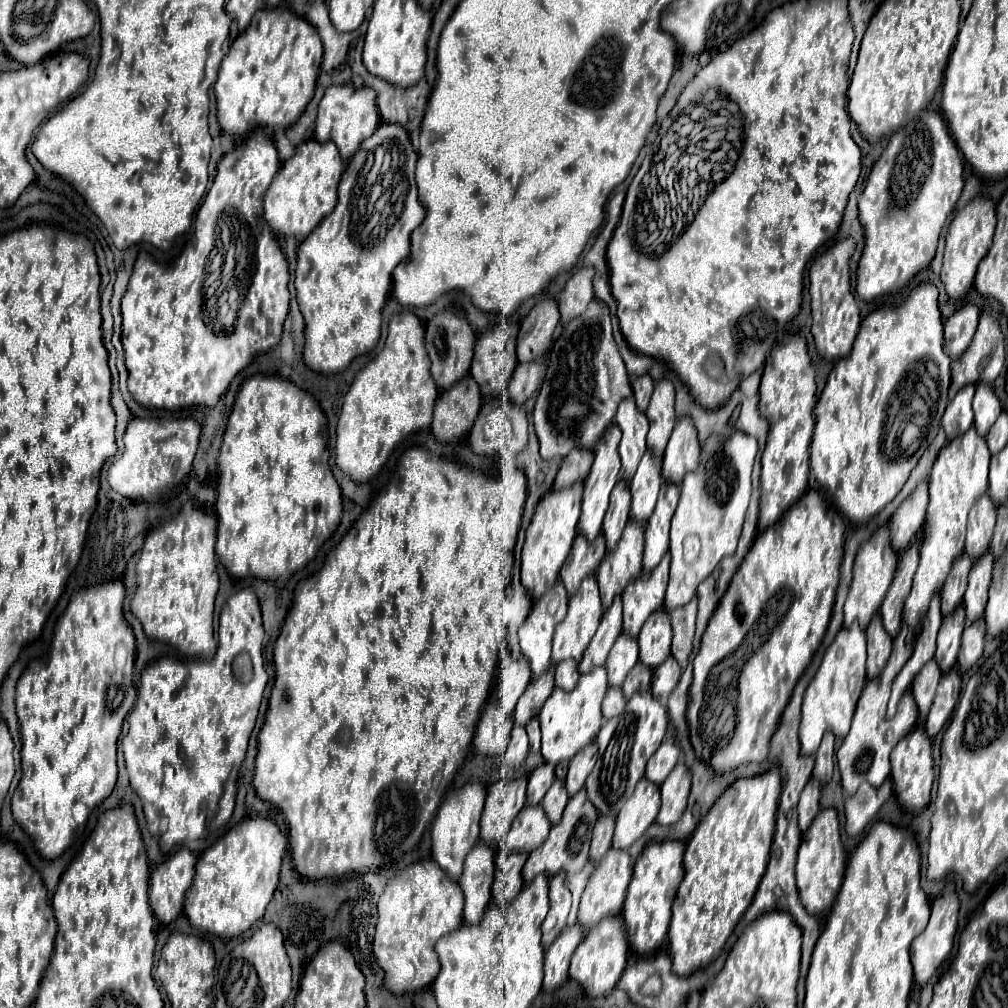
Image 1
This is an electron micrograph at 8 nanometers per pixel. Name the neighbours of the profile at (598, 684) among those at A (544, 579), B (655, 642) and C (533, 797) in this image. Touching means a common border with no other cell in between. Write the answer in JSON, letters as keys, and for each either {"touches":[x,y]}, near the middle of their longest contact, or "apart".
{"A":"apart","B":"apart","C":{"touches":[551,764]}}

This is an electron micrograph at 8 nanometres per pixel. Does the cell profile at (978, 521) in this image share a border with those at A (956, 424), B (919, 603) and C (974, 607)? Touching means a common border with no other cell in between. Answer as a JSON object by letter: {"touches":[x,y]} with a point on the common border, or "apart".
{"A":"apart","B":{"touches":[968,516]},"C":{"touches":[981,555]}}

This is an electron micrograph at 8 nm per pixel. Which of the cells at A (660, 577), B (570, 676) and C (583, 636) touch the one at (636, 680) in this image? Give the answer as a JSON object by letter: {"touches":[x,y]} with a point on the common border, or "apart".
{"A":"apart","B":"apart","C":"apart"}

